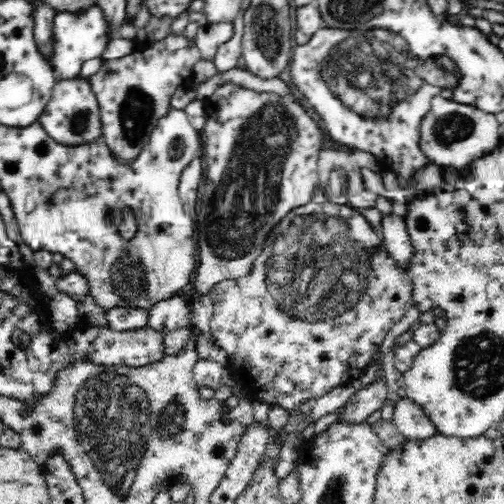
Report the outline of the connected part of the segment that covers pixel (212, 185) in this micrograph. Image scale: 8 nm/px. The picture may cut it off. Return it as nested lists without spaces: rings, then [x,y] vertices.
[[[228,81],[216,89],[209,98],[203,100],[203,105],[208,114],[208,120],[201,132],[201,144],[203,148],[204,160],[206,160],[206,178],[204,184],[199,188],[197,211],[198,214],[194,218],[196,224],[196,241],[197,241],[197,268],[195,269],[194,280],[192,286],[194,292],[207,295],[212,288],[222,283],[224,280],[244,278],[252,272],[254,261],[262,254],[263,248],[269,239],[269,234],[273,228],[281,222],[290,212],[306,206],[314,197],[314,190],[318,188],[319,175],[317,170],[317,161],[319,152],[323,147],[322,130],[318,128],[316,121],[308,116],[308,112],[300,103],[291,95],[277,95],[272,91],[254,91],[246,89],[241,85]]]

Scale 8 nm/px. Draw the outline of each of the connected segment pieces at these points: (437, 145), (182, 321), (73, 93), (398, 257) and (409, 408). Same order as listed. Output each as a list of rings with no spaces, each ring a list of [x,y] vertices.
[[[439,95],[433,98],[433,107],[421,120],[419,130],[422,135],[420,149],[430,156],[430,162],[444,168],[456,168],[460,172],[468,172],[474,160],[496,152],[503,143],[503,130],[493,112],[480,110],[470,104],[460,104]]]
[[[179,296],[157,302],[148,309],[146,327],[163,333],[178,328],[192,328],[189,305]]]
[[[80,76],[61,78],[54,85],[50,102],[37,120],[48,133],[48,137],[62,145],[82,146],[103,140],[103,124],[97,96],[92,90],[89,79]]]
[[[383,216],[382,238],[387,253],[407,273],[412,268],[413,242],[404,219],[400,216]]]
[[[407,396],[397,400],[392,421],[410,441],[426,440],[439,434],[436,425],[430,421],[423,408]]]

